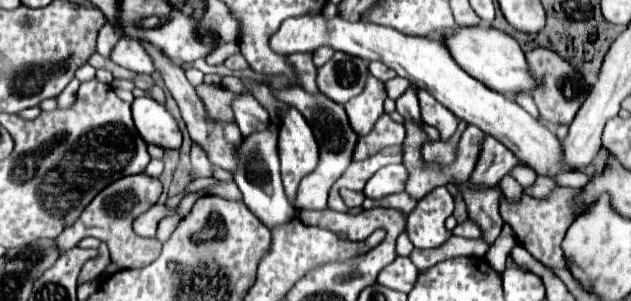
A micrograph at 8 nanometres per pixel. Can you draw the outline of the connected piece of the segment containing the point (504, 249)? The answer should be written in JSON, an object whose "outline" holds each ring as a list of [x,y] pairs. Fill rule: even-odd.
{"outline":[[[505,226],[503,232],[501,232],[501,236],[495,240],[495,244],[493,244],[493,246],[489,248],[489,252],[487,252],[487,260],[489,260],[491,268],[493,268],[497,274],[501,274],[501,272],[505,270],[507,256],[509,256],[509,252],[511,252],[511,248],[513,248],[515,244],[517,244],[515,234],[511,232],[509,226]]]}

